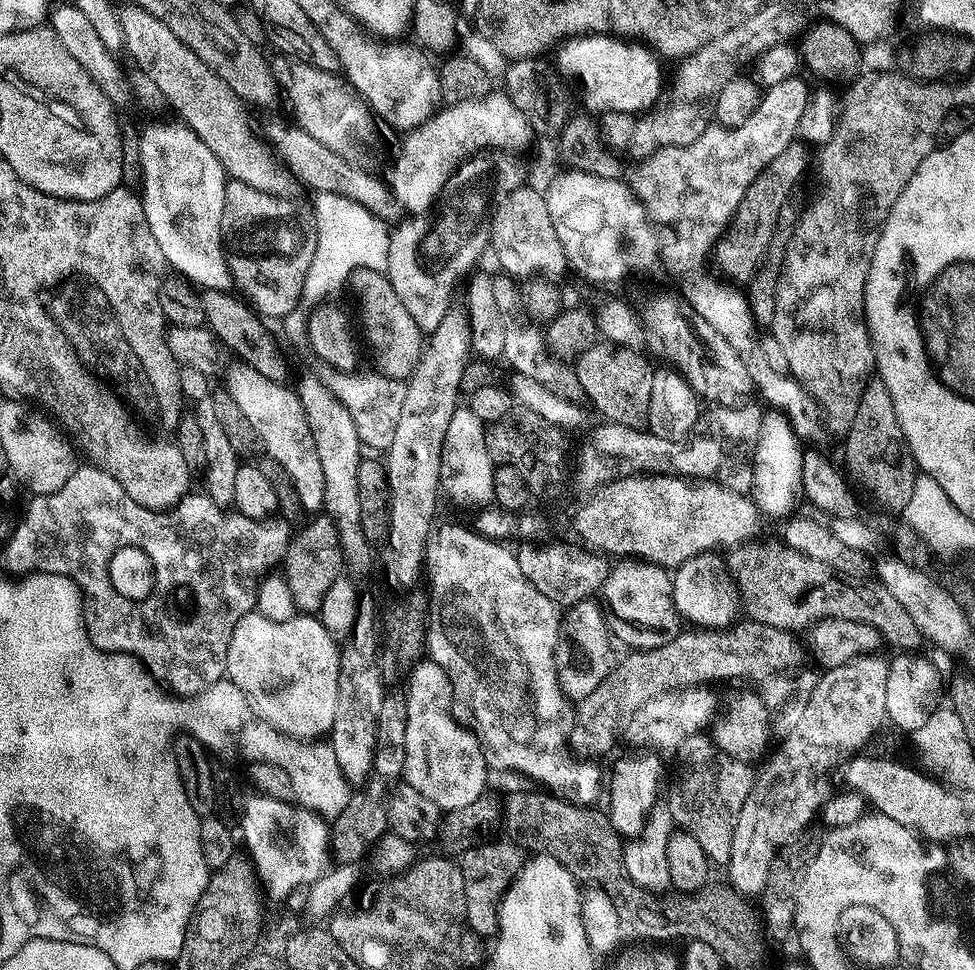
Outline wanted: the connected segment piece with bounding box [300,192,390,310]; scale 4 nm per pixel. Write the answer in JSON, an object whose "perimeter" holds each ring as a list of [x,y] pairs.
{"perimeter":[[[316,192],[314,198],[316,249],[314,262],[310,262],[310,270],[306,270],[306,282],[302,282],[305,295],[300,298],[300,307],[305,310],[311,310],[318,302],[331,297],[328,296],[331,292],[338,291],[343,284],[345,287],[361,270],[387,273],[390,254],[390,228],[383,224],[385,221],[381,217],[376,216],[366,206],[338,194]]]}

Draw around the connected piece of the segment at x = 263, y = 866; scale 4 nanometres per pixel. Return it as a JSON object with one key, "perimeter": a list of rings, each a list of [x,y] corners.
{"perimeter":[[[253,794],[244,800],[244,809],[240,812],[240,832],[243,847],[244,844],[248,847],[247,859],[250,864],[252,859],[255,879],[264,883],[272,900],[287,901],[295,888],[310,886],[330,871],[334,860],[330,851],[330,824],[325,817],[311,812],[309,808],[301,808],[295,803],[287,804],[278,798]]]}

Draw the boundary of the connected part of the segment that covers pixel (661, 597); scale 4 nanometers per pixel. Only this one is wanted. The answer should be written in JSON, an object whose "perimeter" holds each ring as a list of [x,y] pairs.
{"perimeter":[[[624,558],[611,565],[602,589],[603,601],[613,617],[616,615],[622,623],[632,627],[618,632],[619,643],[621,640],[629,644],[627,647],[632,650],[661,648],[682,631],[682,617],[674,606],[672,577],[673,573],[669,569],[646,564],[635,558]]]}

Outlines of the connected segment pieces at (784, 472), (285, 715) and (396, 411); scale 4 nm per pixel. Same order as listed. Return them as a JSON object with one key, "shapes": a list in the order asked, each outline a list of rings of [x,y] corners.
{"shapes":[[[[773,410],[766,411],[759,419],[760,435],[753,453],[753,466],[750,482],[754,484],[750,496],[757,509],[763,515],[787,517],[796,496],[801,493],[802,462],[805,458],[803,445],[795,434],[790,421],[783,413]]],[[[255,610],[248,612],[234,626],[230,650],[226,654],[227,679],[242,690],[248,707],[259,719],[286,736],[303,742],[316,742],[327,737],[338,714],[338,678],[340,653],[338,640],[331,636],[319,618],[312,614],[297,614],[286,622],[274,622]]],[[[338,371],[327,377],[328,389],[350,410],[354,426],[358,426],[358,438],[365,449],[380,448],[386,450],[394,442],[394,432],[398,430],[398,418],[402,418],[402,404],[406,402],[408,385],[405,381],[395,380],[389,376],[371,374],[347,374]]]]}

